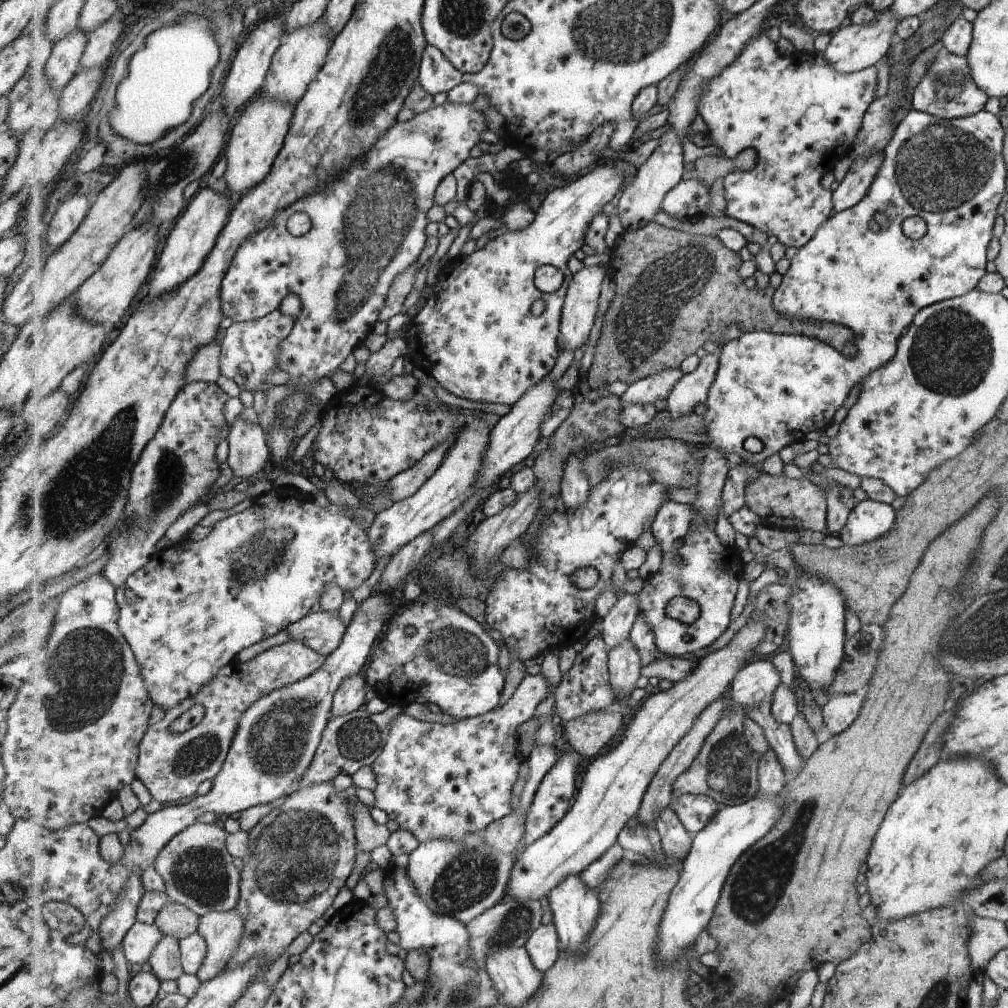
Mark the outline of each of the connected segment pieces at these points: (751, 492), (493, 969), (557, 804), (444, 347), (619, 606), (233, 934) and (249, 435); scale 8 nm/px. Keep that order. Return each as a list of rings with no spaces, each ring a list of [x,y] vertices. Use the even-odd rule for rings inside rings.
[[[762,471],[746,486],[746,499],[746,505],[767,525],[827,533],[827,496],[821,487],[805,476],[791,479],[785,476],[769,476]]]
[[[503,946],[487,957],[485,967],[500,992],[500,1002],[512,1007],[522,1007],[544,981],[545,972],[534,965],[526,947]]]
[[[575,750],[567,753],[565,756],[559,758],[552,766],[552,769],[543,777],[526,818],[524,840],[527,846],[533,845],[534,842],[549,834],[573,806],[575,794],[579,790],[577,789],[577,764],[579,764],[579,758],[582,760],[581,764],[583,764],[583,756],[579,755]]]
[[[607,160],[606,164],[596,166],[590,173],[569,180],[563,188],[549,193],[527,228],[499,235],[482,249],[470,255],[457,256],[439,269],[437,288],[429,294],[405,334],[410,359],[457,396],[510,406],[519,401],[527,389],[534,387],[555,368],[561,351],[557,338],[560,338],[566,294],[574,277],[570,258],[585,244],[585,232],[594,216],[603,210],[607,202],[615,203],[625,186],[626,174],[622,166]],[[545,265],[556,266],[565,273],[564,283],[557,292],[544,293],[535,284],[537,269]],[[537,300],[543,300],[546,307],[541,315],[533,316],[531,308]]]
[[[627,595],[616,601],[610,613],[604,616],[605,621],[601,630],[610,650],[617,648],[630,638],[640,613],[637,595]]]
[[[209,911],[200,917],[199,932],[208,944],[208,953],[197,976],[210,981],[225,970],[238,949],[244,933],[244,918],[236,911]]]
[[[235,420],[228,436],[227,464],[235,480],[249,480],[259,474],[269,462],[270,450],[266,432],[259,424]]]

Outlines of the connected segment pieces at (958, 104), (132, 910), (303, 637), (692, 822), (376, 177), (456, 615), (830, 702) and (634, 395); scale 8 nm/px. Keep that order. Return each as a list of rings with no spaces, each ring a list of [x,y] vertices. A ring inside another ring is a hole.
[[[940,51],[927,65],[924,76],[911,94],[912,108],[942,119],[957,119],[978,113],[987,100],[986,92],[972,81],[970,67],[965,55],[954,55],[949,51]]]
[[[142,872],[131,875],[131,878],[128,879],[126,892],[118,903],[118,908],[108,914],[99,926],[97,934],[101,950],[114,953],[118,947],[122,946],[127,932],[136,923],[137,905],[145,895]]]
[[[320,609],[317,612],[310,612],[299,622],[293,622],[279,634],[246,648],[238,654],[235,662],[248,663],[262,652],[289,641],[303,641],[307,647],[328,657],[342,644],[347,629],[348,625],[343,622],[338,611],[325,612]]]
[[[682,794],[672,800],[672,807],[679,815],[683,826],[696,835],[721,808],[719,803],[707,795]]]
[[[449,100],[433,107],[424,113],[419,113],[405,122],[397,123],[389,133],[384,135],[370,150],[369,158],[365,162],[353,166],[348,173],[344,173],[334,183],[328,183],[320,191],[309,193],[306,197],[299,199],[293,206],[286,208],[283,212],[278,214],[278,217],[260,233],[255,234],[254,237],[249,237],[243,244],[242,248],[238,250],[238,253],[234,256],[234,262],[227,271],[226,278],[222,282],[222,294],[220,298],[222,300],[222,309],[225,316],[230,317],[233,322],[247,321],[251,319],[258,319],[260,316],[265,316],[275,309],[278,309],[282,305],[283,299],[288,294],[298,294],[302,300],[302,311],[299,318],[296,320],[294,332],[291,336],[283,341],[282,352],[280,353],[280,368],[281,370],[290,374],[291,378],[289,385],[308,386],[311,382],[319,380],[322,376],[333,376],[336,370],[341,368],[341,364],[355,352],[355,349],[363,342],[365,338],[372,332],[373,326],[377,324],[377,320],[381,320],[381,312],[387,304],[390,296],[391,287],[394,285],[395,278],[399,273],[402,273],[411,263],[415,263],[419,254],[423,252],[425,248],[425,242],[427,242],[427,234],[425,234],[425,228],[429,224],[427,220],[427,212],[433,208],[435,202],[435,193],[438,189],[439,183],[451,172],[455,172],[455,168],[459,164],[463,164],[469,156],[471,156],[471,150],[481,142],[481,136],[487,128],[487,122],[485,122],[485,114],[482,110],[479,110],[473,102],[469,104],[459,104],[450,102]],[[297,213],[307,213],[311,217],[312,227],[311,230],[303,236],[296,237],[289,232],[287,228],[287,222],[289,218]]]
[[[446,594],[438,601],[413,602],[400,609],[387,622],[387,627],[365,668],[366,681],[380,701],[405,706],[410,700],[422,704],[432,702],[443,713],[457,719],[480,717],[494,711],[501,702],[504,672],[499,666],[499,645],[477,620],[461,611]]]
[[[859,694],[827,698],[827,702],[822,704],[824,724],[835,735],[842,733],[856,721],[864,702],[865,696],[861,697]]]
[[[667,369],[629,385],[627,392],[620,396],[623,405],[655,404],[670,396],[673,387],[683,378],[683,370]]]

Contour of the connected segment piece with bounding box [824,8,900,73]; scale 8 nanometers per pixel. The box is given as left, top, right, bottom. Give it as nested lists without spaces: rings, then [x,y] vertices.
[[[889,9],[875,11],[874,21],[866,25],[847,25],[841,27],[833,36],[831,44],[824,51],[824,57],[831,67],[844,73],[862,71],[887,56],[890,46],[896,40],[895,26],[900,20]]]

